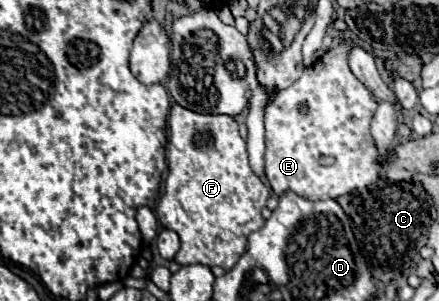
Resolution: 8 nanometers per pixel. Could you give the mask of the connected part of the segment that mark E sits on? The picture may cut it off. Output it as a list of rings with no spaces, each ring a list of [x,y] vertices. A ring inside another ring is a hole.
[[[339,42],[335,48],[327,50],[323,58],[303,70],[297,82],[277,92],[273,102],[265,108],[265,174],[275,194],[293,190],[309,200],[321,200],[337,198],[349,190],[377,182],[377,148],[369,132],[373,112],[377,110],[377,100],[349,70],[347,52],[349,46],[345,46],[345,42]],[[301,104],[309,106],[307,114],[301,114]]]

